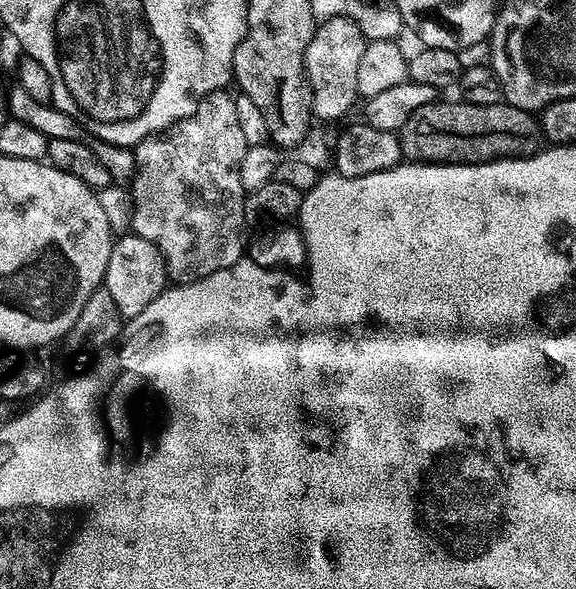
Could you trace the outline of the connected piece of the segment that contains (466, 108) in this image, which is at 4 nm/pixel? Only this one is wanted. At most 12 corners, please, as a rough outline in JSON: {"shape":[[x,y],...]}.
{"shape":[[498,103],[414,110],[400,151],[488,164],[541,151],[533,113]]}

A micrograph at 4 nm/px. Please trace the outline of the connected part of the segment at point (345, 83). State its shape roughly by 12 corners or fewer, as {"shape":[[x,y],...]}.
{"shape":[[331,16],[306,46],[304,74],[317,121],[358,100],[364,35]]}

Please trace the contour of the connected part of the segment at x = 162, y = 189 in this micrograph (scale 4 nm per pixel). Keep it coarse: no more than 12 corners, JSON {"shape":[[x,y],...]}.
{"shape":[[236,101],[135,145],[131,231],[189,284],[246,252]]}

